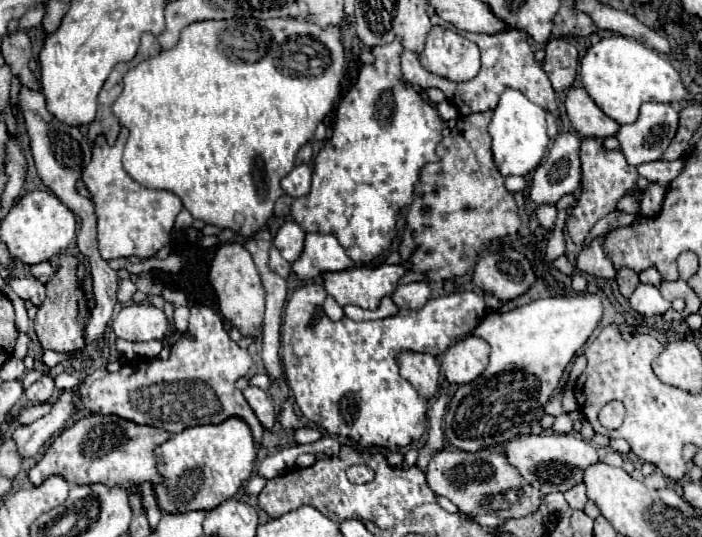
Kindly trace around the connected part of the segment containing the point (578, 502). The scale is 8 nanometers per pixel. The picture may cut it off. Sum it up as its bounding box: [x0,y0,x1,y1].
[565,482,587,510]

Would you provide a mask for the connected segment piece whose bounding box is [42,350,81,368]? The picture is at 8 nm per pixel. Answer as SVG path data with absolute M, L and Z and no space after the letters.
M45 350L42 355L42 360L47 367L53 368L58 363L72 359L80 353L81 350L76 350L74 352L69 353L59 353L51 350Z

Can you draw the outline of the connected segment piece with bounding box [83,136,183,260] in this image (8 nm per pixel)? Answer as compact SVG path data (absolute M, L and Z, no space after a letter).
M103 136L93 144L93 158L83 170L83 182L91 192L97 214L97 246L103 260L113 258L153 258L171 242L175 218L183 210L181 200L167 190L149 190L137 184L121 166L123 136L109 146Z

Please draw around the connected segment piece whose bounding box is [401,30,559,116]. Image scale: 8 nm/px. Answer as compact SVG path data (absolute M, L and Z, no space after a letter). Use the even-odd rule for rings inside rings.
M511 30L511 32L503 32L503 34L493 34L493 36L483 36L483 34L471 34L471 32L459 32L457 34L465 36L467 40L475 42L479 46L481 52L481 72L467 82L449 82L445 78L439 78L437 74L425 70L419 62L419 54L417 52L409 52L405 50L401 56L401 70L403 76L411 82L411 84L419 84L423 90L435 86L441 88L443 94L447 96L447 100L459 110L459 114L467 116L473 112L483 112L483 110L493 110L499 102L499 96L503 94L503 86L505 88L515 88L519 92L523 92L531 102L535 102L537 106L551 110L555 114L557 112L557 96L551 88L551 82L547 78L547 74L543 72L543 68L539 66L539 62L533 56L531 46L523 40L523 34L519 30Z

